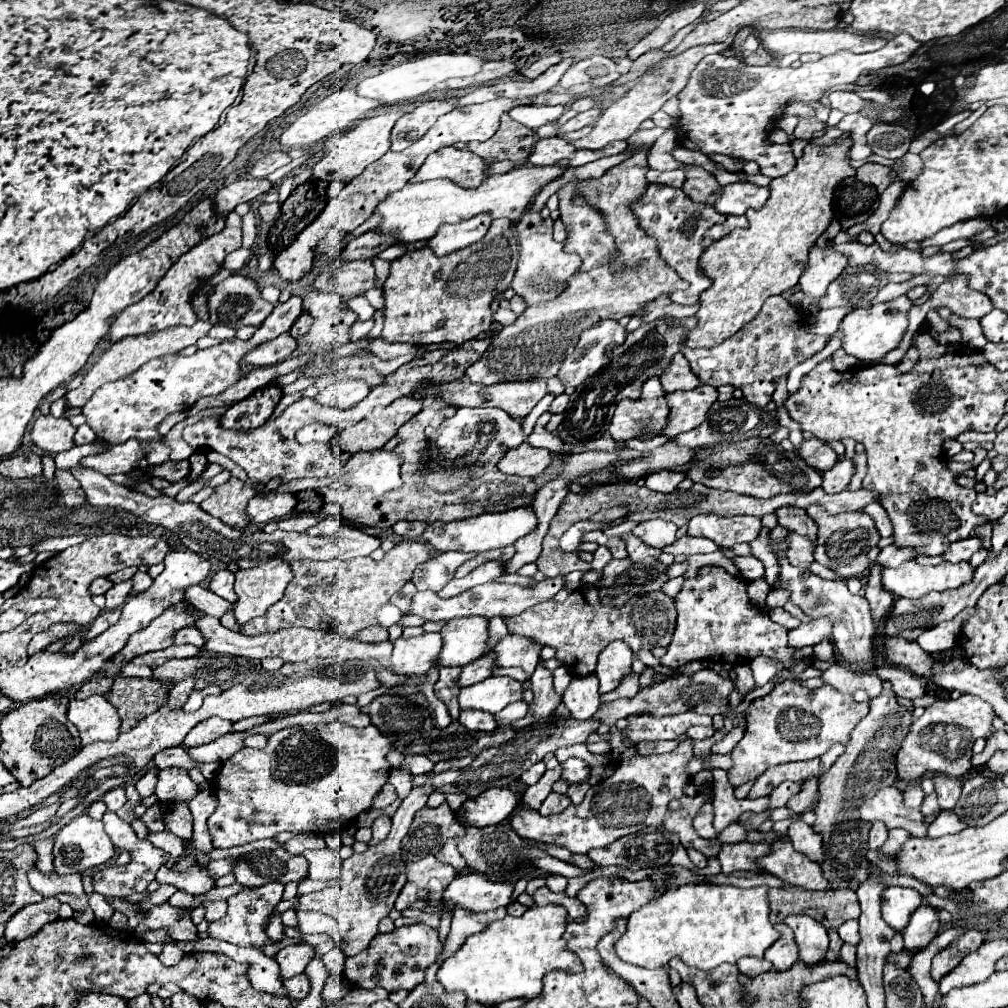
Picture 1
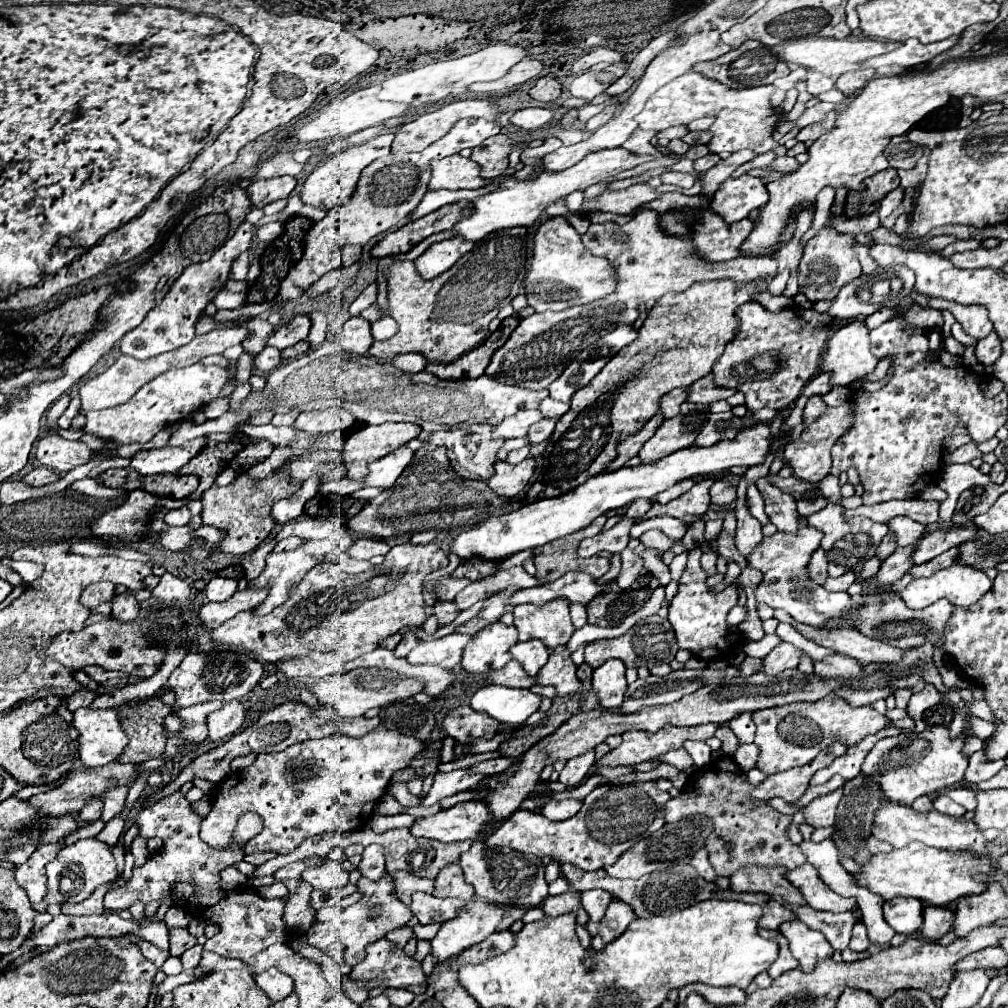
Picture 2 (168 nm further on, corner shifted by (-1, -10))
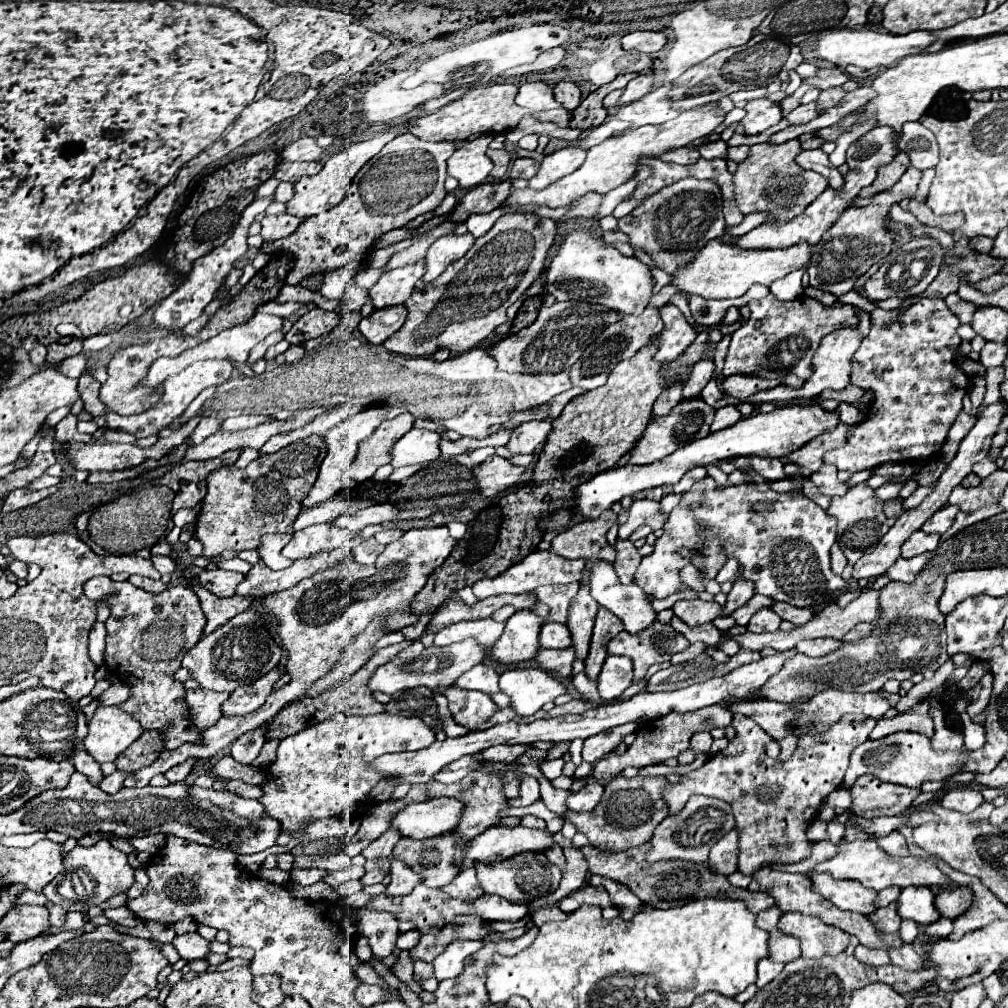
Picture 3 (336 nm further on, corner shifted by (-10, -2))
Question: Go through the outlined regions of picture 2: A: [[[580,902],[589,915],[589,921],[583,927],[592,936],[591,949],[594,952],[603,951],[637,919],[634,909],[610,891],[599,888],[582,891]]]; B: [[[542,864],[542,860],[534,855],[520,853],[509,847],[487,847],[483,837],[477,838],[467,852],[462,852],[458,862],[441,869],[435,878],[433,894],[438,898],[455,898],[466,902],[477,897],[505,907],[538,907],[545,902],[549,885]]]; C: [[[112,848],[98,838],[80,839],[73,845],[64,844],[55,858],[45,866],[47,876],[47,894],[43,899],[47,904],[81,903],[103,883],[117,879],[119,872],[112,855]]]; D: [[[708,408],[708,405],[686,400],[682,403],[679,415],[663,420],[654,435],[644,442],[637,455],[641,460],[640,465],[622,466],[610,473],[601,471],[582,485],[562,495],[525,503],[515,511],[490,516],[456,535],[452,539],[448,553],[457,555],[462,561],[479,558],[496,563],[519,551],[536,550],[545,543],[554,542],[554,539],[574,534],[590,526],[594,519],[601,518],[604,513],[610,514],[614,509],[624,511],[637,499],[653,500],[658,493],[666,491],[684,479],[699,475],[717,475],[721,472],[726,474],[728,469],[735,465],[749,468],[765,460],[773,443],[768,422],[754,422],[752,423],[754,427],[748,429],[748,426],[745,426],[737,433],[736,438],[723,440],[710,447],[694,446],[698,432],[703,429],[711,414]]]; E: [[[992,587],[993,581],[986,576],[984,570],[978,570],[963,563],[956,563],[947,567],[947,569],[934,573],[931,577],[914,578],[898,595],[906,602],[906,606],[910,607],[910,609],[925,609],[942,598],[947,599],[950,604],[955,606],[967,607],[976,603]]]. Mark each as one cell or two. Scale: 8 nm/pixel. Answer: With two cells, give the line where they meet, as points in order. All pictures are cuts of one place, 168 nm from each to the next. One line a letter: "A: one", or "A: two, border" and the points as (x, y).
A: two, border (617, 900), (613, 899), (607, 905), (605, 913), (598, 924), (597, 931), (592, 936)
B: two, border (456, 862), (459, 864), (463, 878), (474, 889), (476, 896)
C: one
D: two, border (693, 446), (679, 448), (651, 462), (641, 464)
E: one

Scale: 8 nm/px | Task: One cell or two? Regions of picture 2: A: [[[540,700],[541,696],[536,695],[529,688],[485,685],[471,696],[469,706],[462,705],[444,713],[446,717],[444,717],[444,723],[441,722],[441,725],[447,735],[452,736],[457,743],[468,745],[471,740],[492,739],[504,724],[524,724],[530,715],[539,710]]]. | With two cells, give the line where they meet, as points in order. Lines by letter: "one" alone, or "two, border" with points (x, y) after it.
A: two, border (468, 706), (473, 710), (480, 711), (494, 718), (500, 726)

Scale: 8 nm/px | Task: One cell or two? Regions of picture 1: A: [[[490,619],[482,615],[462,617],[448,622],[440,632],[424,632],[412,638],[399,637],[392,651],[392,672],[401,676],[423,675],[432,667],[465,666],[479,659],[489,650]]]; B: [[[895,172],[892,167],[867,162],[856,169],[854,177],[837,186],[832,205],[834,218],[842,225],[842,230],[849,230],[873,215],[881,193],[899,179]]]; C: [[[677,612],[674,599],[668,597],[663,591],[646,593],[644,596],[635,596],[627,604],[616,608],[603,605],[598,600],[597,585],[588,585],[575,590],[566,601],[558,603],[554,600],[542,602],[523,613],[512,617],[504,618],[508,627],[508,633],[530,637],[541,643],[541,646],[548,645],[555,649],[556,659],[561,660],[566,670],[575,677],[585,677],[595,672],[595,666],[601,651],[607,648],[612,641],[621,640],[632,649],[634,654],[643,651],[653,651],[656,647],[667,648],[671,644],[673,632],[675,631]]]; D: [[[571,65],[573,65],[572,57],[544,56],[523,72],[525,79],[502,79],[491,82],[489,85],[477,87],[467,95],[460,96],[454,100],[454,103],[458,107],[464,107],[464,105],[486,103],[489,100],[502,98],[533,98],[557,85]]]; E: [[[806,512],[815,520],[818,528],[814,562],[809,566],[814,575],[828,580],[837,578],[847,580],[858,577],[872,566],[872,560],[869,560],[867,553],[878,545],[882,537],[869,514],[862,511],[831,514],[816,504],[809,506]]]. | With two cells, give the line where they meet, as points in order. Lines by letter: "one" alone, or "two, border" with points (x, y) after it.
A: two, border (440, 631), (443, 644), (435, 660), (436, 665)
B: one
C: one
D: two, border (562, 59), (552, 64), (535, 78), (525, 79)
E: two, border (814, 561), (816, 560), (820, 564), (828, 566), (838, 577)

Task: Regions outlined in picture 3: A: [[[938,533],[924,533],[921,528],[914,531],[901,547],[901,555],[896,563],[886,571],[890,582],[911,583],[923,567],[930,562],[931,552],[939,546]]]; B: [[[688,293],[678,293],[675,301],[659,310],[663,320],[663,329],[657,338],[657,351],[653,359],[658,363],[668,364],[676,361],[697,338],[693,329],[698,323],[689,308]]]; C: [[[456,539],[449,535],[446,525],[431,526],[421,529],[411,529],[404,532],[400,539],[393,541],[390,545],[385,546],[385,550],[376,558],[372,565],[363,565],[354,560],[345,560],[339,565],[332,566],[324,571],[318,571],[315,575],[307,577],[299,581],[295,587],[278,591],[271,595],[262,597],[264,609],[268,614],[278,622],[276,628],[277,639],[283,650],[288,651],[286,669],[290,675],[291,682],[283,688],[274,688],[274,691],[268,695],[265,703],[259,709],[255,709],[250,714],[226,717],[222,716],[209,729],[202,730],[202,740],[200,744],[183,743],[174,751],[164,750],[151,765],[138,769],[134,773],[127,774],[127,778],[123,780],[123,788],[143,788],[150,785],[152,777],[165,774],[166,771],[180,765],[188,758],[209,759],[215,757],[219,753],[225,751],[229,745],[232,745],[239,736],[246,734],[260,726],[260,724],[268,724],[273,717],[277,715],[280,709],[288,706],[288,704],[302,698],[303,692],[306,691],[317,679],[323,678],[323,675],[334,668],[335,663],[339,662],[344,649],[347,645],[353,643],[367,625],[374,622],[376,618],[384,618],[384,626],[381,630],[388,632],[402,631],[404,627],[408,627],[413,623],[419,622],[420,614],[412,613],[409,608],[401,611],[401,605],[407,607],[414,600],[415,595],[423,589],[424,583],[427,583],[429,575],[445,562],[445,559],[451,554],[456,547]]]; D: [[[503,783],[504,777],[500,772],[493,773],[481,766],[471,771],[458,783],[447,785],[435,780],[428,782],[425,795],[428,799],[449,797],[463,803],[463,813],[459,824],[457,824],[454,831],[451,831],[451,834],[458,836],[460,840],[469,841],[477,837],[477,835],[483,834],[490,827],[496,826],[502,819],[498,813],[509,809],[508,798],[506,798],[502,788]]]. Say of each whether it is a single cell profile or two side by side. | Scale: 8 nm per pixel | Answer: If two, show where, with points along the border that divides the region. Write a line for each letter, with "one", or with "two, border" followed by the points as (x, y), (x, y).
A: two, border (930, 552), (922, 552), (909, 557), (900, 556)
B: two, border (672, 303), (683, 315), (693, 327)
C: one
D: one

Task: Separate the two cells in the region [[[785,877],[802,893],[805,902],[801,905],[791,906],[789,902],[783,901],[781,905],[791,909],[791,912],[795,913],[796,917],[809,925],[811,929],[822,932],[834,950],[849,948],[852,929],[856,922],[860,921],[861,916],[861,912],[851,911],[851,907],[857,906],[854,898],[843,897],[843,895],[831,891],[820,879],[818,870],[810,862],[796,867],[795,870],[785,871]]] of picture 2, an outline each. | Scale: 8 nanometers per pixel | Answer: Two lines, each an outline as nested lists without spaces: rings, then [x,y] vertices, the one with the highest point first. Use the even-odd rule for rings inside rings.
[[[810,862],[796,867],[795,870],[785,871],[785,877],[802,893],[805,903],[808,903],[813,909],[841,913],[857,906],[854,898],[843,897],[831,891],[820,879],[818,870]]]
[[[783,901],[781,905],[791,909],[791,912],[811,929],[822,932],[834,950],[849,948],[852,929],[856,922],[860,921],[861,916],[861,912],[851,910],[841,913],[818,911],[805,902],[791,906],[789,902]]]

